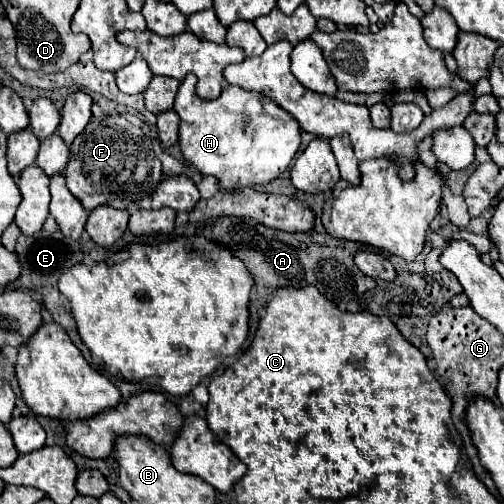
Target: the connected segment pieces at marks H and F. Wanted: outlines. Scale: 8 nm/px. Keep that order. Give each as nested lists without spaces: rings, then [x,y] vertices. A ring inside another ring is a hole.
[[[187,75],[185,81],[181,81],[177,97],[175,97],[175,113],[179,115],[179,147],[183,157],[205,177],[211,175],[217,179],[219,187],[223,191],[233,191],[241,187],[255,187],[255,185],[267,185],[273,179],[277,179],[291,163],[295,153],[299,151],[301,143],[301,129],[299,123],[289,115],[285,109],[281,109],[277,103],[273,103],[265,95],[257,95],[251,91],[245,91],[241,87],[227,85],[221,95],[213,101],[199,99],[195,93],[195,75]]]
[[[109,115],[105,119],[93,117],[85,131],[73,141],[69,167],[63,175],[67,179],[67,189],[79,199],[83,209],[93,211],[99,205],[131,209],[141,199],[153,195],[163,179],[163,169],[153,153],[151,141],[141,129],[121,115]]]

